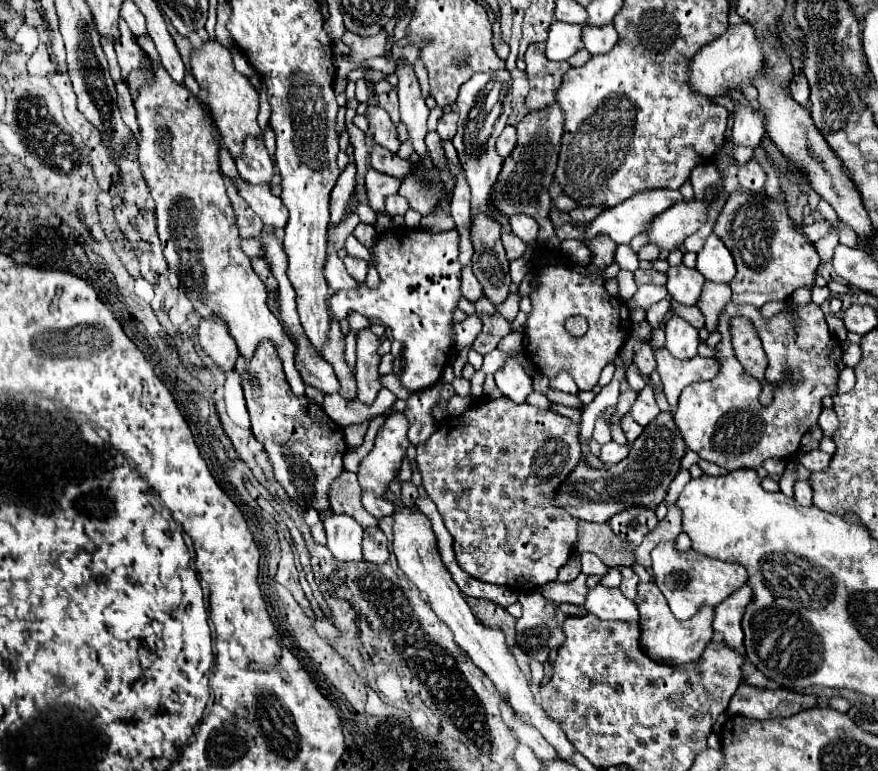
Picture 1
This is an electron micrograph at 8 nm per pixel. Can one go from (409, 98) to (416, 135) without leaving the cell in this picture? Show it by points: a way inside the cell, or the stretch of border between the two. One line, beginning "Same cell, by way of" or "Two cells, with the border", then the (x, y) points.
Same cell, by way of (412, 120)

